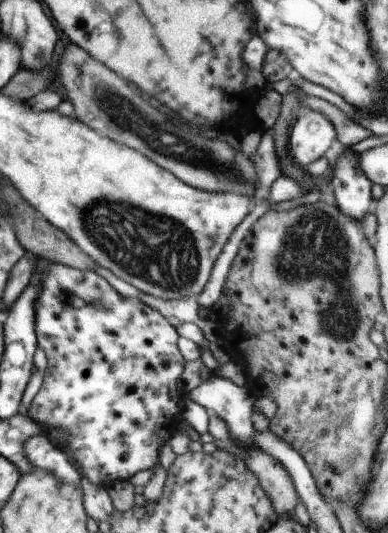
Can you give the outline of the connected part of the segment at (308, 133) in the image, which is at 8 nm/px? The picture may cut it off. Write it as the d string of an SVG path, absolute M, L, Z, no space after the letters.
M313 110L298 117L289 129L288 154L294 164L303 170L310 162L325 155L332 140L336 138L330 120Z

